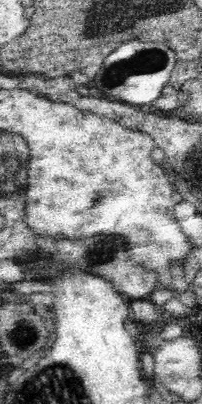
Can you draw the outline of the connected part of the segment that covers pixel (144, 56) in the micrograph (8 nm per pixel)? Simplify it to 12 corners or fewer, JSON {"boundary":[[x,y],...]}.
{"boundary":[[134,39],[104,57],[93,92],[152,105],[169,85],[176,50]]}

